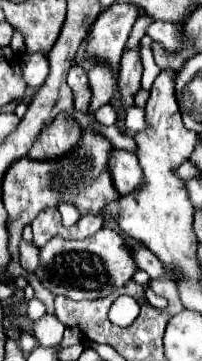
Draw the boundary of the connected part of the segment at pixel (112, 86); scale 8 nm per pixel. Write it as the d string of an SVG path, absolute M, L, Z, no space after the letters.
M97 62L89 70L89 86L93 90L89 114L93 114L99 106L109 104L113 98L119 98L117 74L119 74L119 70L109 70L109 66L105 66L105 62Z

